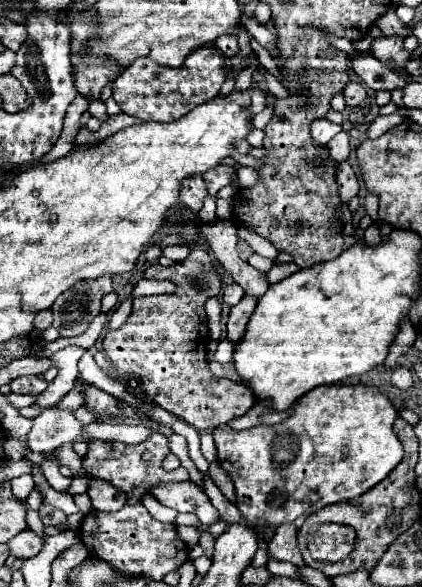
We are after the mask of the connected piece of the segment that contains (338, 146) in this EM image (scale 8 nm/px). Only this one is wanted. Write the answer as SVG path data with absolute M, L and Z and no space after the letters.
M338 133L330 143L328 143L328 149L330 149L330 157L338 163L346 161L350 157L350 135L348 133Z

